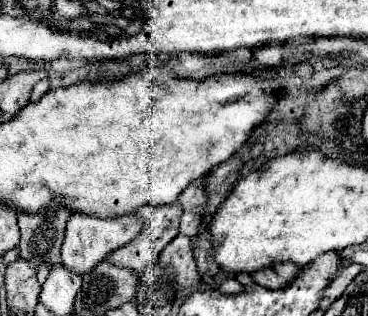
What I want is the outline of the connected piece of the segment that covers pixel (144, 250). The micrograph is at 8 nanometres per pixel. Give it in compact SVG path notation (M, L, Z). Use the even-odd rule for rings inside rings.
M172 203L172 205L144 205L142 209L136 211L136 215L144 221L144 227L142 227L140 235L136 239L132 239L130 243L126 243L124 247L120 247L114 253L110 253L108 261L118 265L118 267L126 267L126 269L134 269L134 271L142 273L144 269L148 269L152 263L158 261L160 251L178 235L182 209L176 203Z

